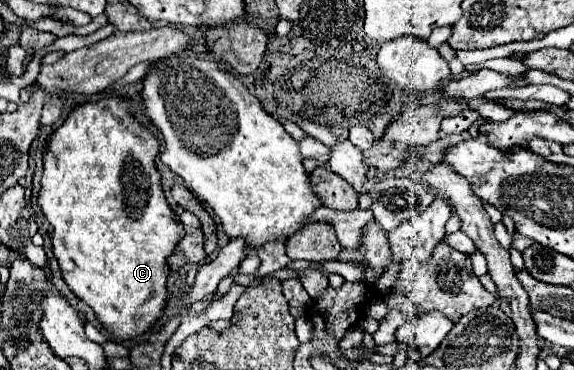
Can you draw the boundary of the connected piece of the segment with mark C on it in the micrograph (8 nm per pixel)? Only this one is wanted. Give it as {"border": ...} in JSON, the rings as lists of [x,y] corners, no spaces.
{"border":[[[108,97],[108,99],[98,99],[98,101],[86,101],[82,105],[76,105],[66,121],[52,133],[50,141],[48,141],[48,149],[44,151],[44,173],[42,173],[42,181],[40,181],[40,195],[38,195],[38,205],[44,213],[44,217],[48,219],[48,223],[54,227],[54,235],[52,235],[52,251],[60,263],[62,269],[62,277],[66,281],[66,285],[70,287],[70,291],[80,297],[88,307],[94,309],[98,321],[116,337],[120,339],[130,339],[136,337],[140,333],[144,333],[152,323],[156,323],[156,319],[160,317],[166,301],[168,301],[168,291],[166,291],[166,277],[170,273],[170,269],[166,267],[166,257],[174,251],[176,243],[184,237],[184,227],[182,223],[176,219],[176,215],[172,217],[172,209],[164,197],[162,185],[160,185],[160,173],[156,169],[156,155],[160,151],[160,143],[154,137],[152,131],[148,131],[130,111],[130,99],[126,97]]]}

